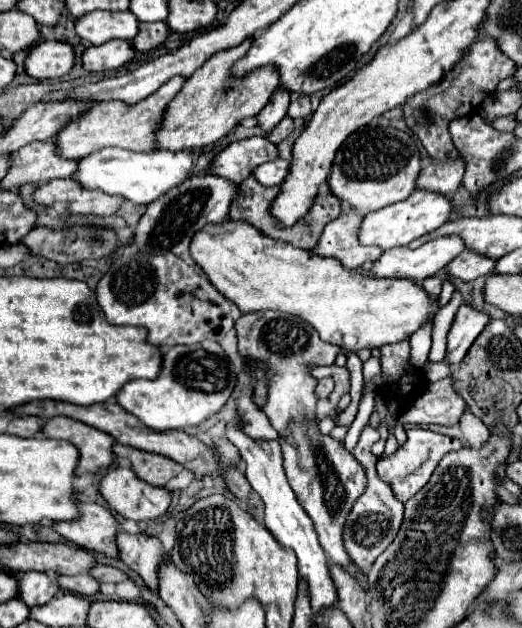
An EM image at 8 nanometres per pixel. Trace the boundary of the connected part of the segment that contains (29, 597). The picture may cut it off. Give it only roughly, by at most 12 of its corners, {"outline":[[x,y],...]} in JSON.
{"outline":[[31,571],[19,581],[27,607],[43,605],[59,593],[45,573]]}

